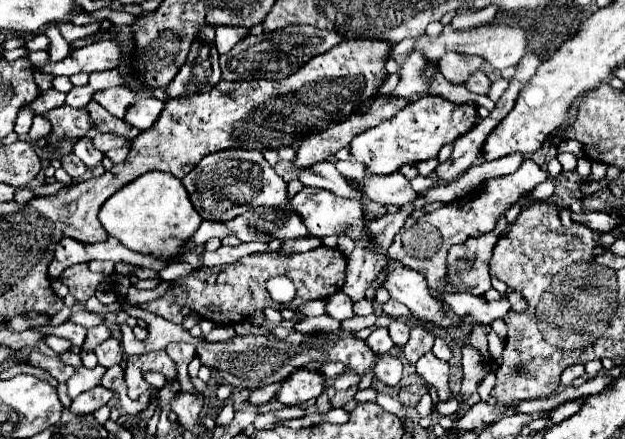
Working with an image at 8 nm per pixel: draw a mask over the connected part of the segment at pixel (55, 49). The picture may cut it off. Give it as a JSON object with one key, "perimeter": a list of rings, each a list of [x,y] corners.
{"perimeter":[[[50,25],[43,32],[50,40],[48,53],[53,62],[58,62],[70,54],[71,49],[69,43],[63,39],[57,27]]]}

